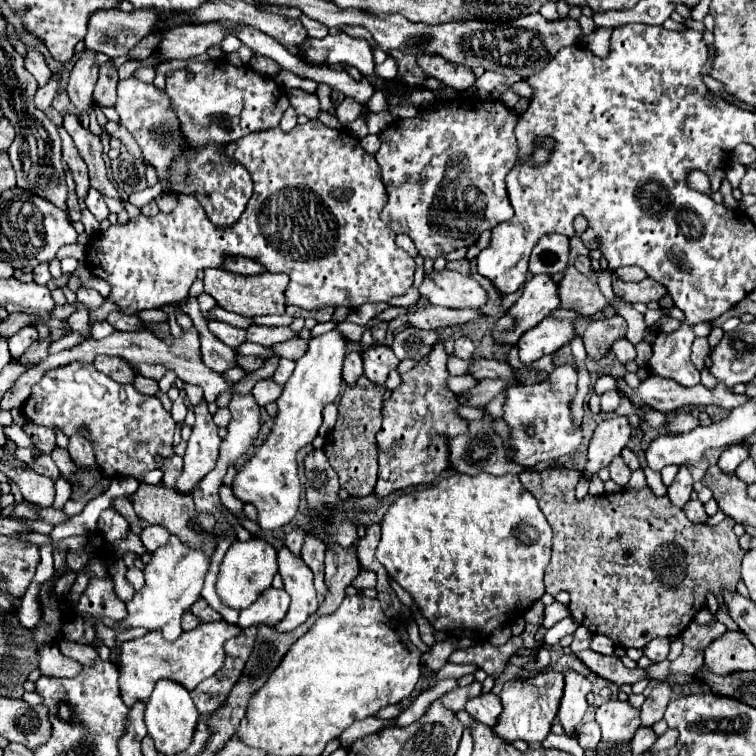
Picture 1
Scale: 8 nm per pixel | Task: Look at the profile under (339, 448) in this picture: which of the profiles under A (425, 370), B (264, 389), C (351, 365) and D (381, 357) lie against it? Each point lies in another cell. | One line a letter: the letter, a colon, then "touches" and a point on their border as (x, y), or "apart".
A: touches (378, 447)
B: apart
C: touches (356, 381)
D: touches (371, 380)

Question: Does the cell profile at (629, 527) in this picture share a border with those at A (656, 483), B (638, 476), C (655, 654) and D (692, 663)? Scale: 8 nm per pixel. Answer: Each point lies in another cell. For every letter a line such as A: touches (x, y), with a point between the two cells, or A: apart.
A: touches (655, 493)
B: touches (634, 490)
C: touches (655, 638)
D: touches (686, 627)

